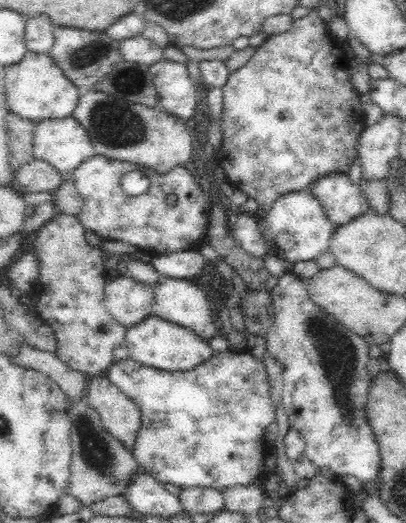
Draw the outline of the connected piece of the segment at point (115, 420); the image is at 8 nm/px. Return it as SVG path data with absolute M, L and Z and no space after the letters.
M107 376L86 382L86 402L98 413L102 426L132 450L141 427L141 410Z

